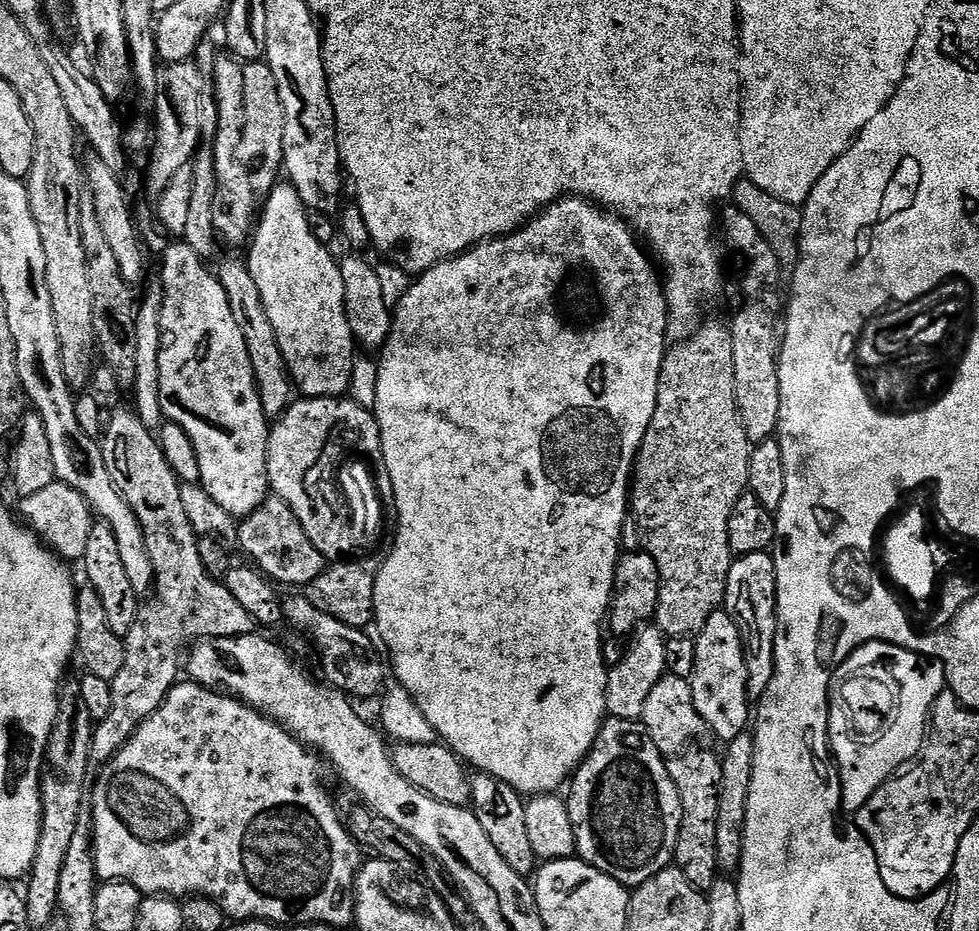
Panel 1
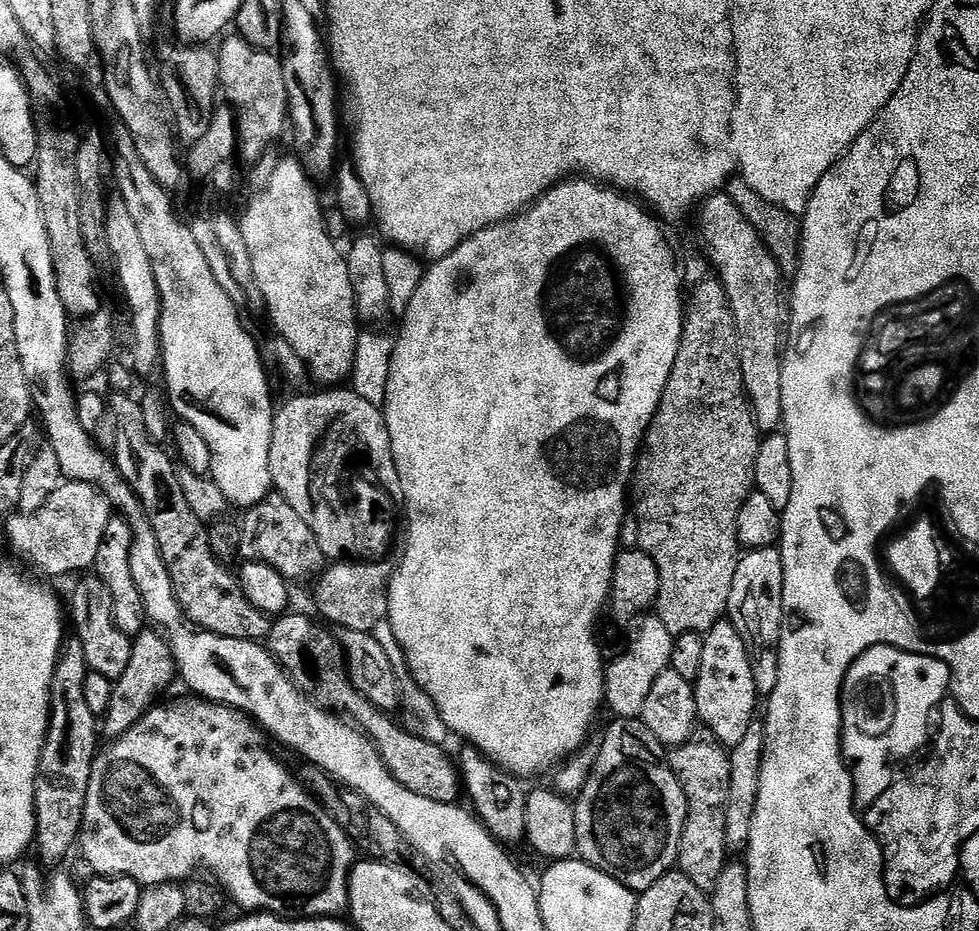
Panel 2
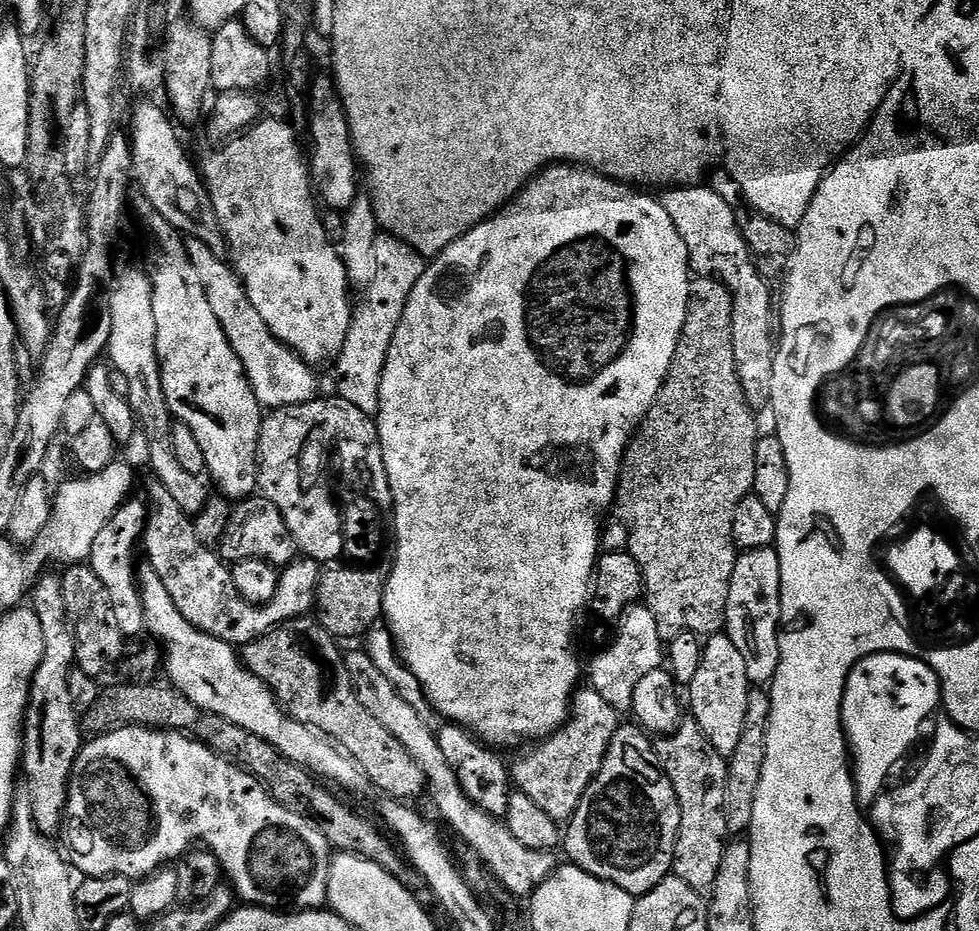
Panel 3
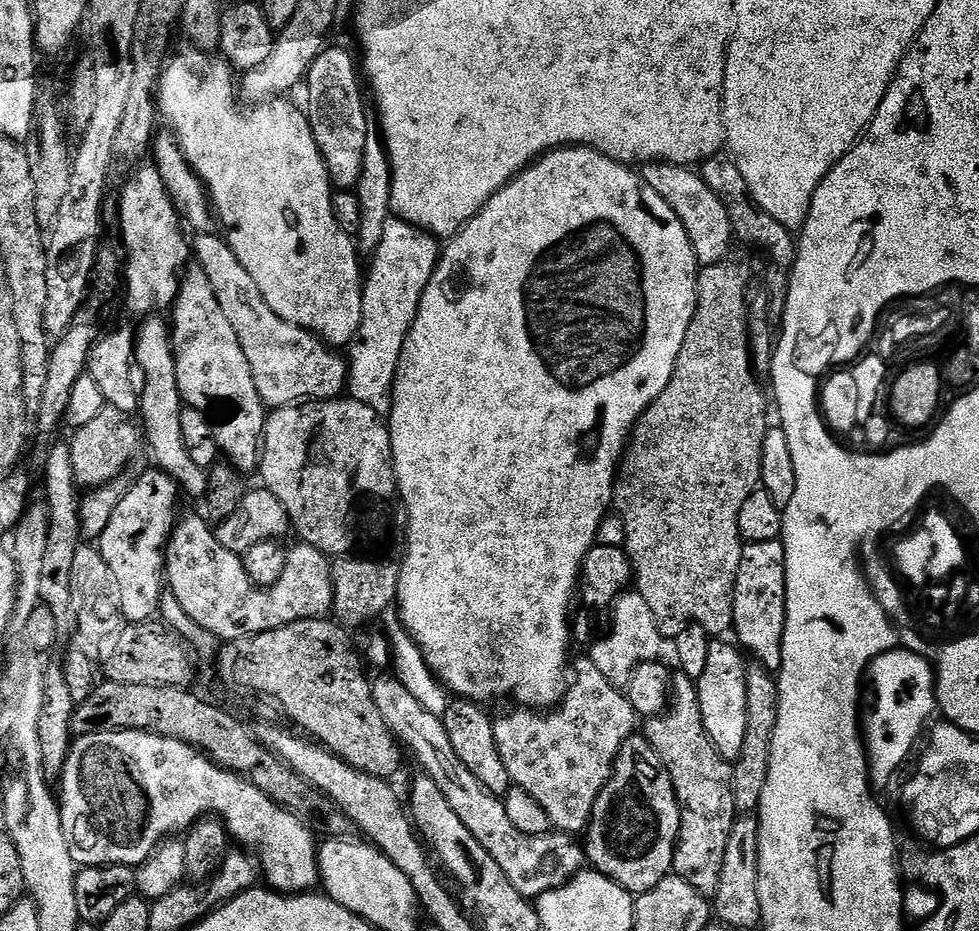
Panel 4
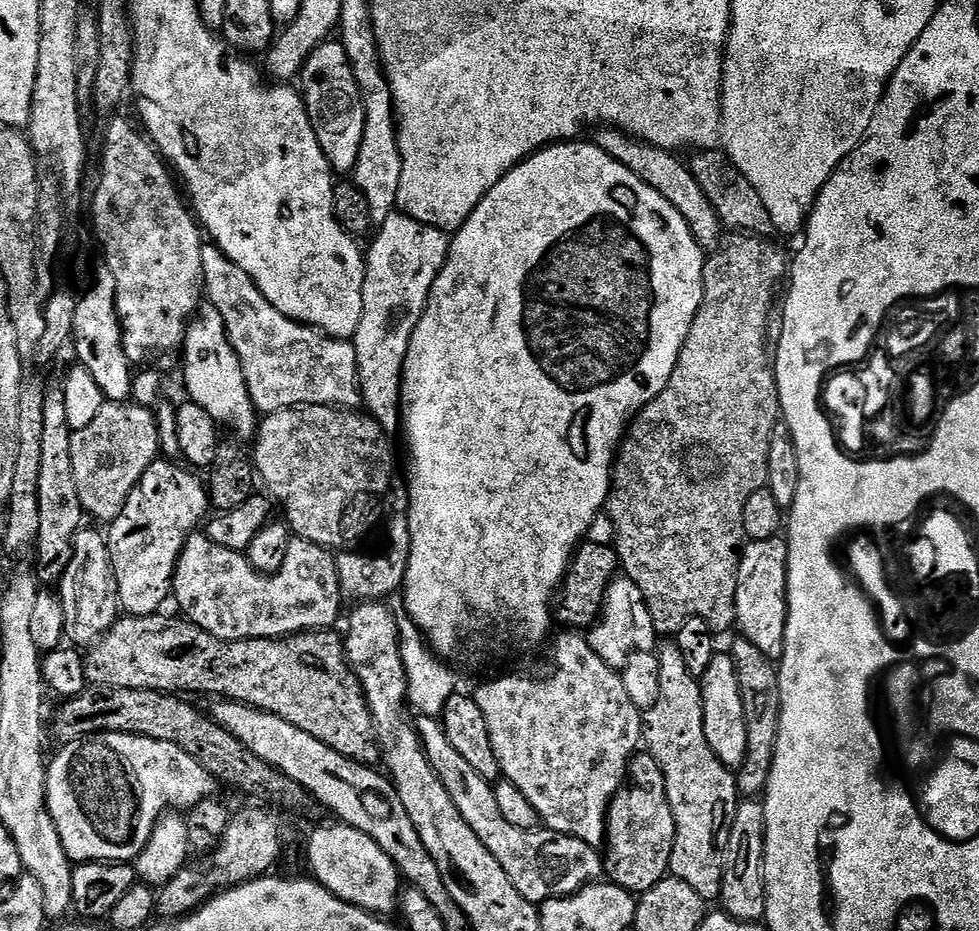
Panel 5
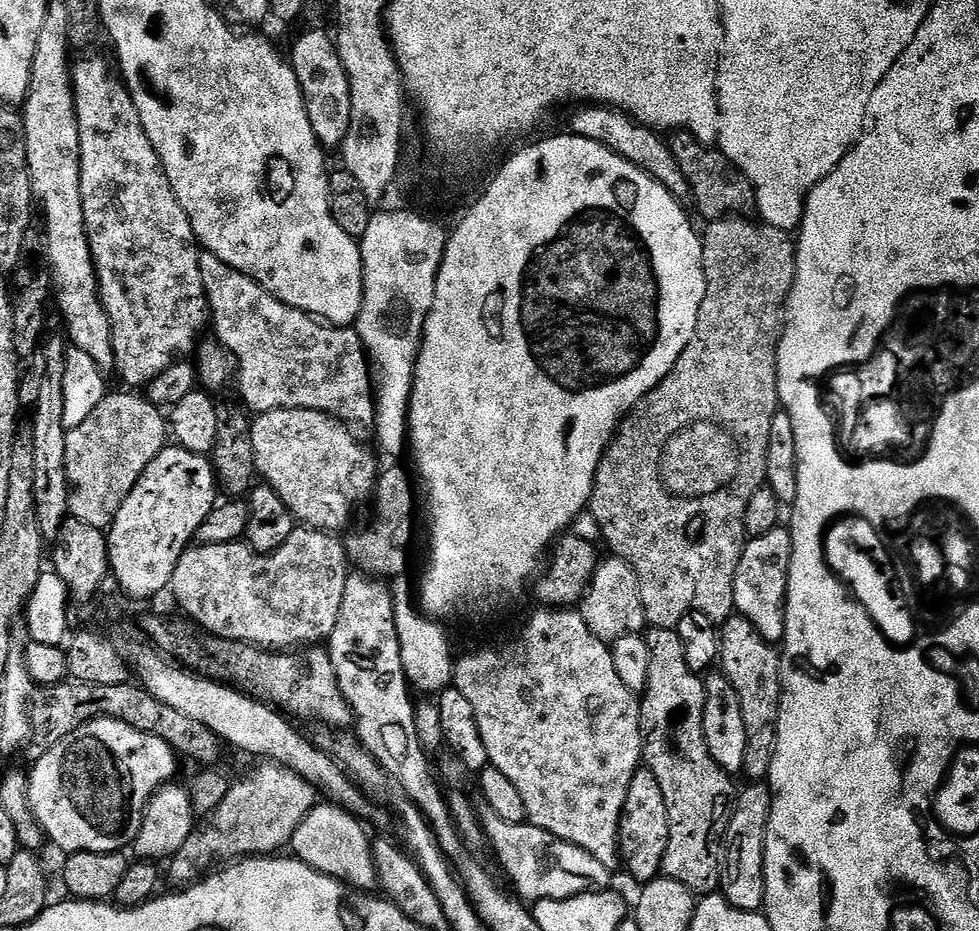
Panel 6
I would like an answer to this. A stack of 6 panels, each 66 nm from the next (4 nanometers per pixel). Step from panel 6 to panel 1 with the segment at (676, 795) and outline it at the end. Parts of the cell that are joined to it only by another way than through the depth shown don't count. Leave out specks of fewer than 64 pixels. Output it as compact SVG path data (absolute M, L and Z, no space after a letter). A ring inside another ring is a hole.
M700 746L689 747L668 760L670 778L674 778L674 786L678 790L682 802L682 822L676 843L674 864L682 874L686 874L686 878L694 887L707 894L712 889L713 882L718 879L716 839L718 838L718 798L722 786L722 766L720 765L721 757L717 753L715 756L712 752L703 752L702 749L696 747Z

